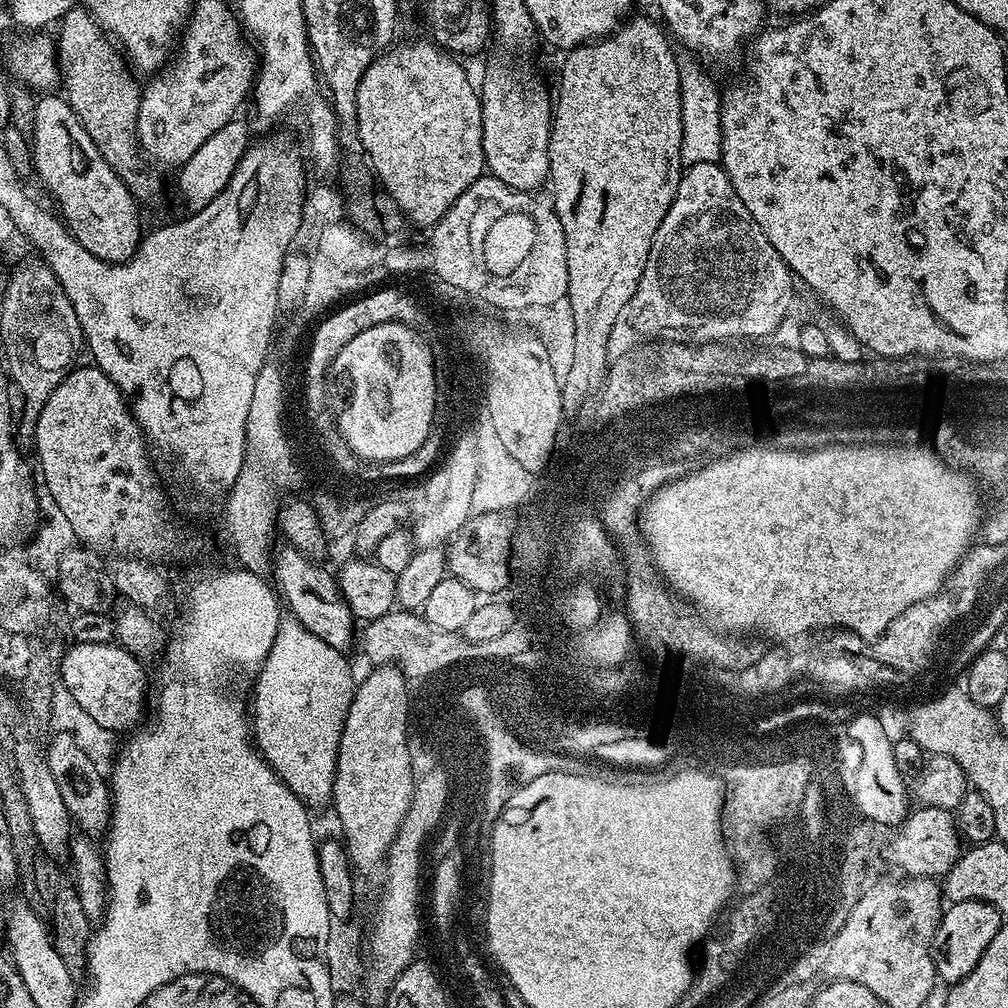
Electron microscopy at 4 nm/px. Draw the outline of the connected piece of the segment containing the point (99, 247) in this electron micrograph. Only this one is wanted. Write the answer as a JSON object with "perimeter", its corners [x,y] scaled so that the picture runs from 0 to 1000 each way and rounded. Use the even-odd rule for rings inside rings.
{"perimeter":[[[44,93],[32,111],[32,131],[30,129],[30,161],[36,166],[36,175],[44,182],[44,187],[56,197],[58,213],[67,225],[71,235],[89,252],[106,258],[108,262],[122,262],[137,249],[141,237],[139,230],[139,210],[137,199],[126,185],[113,173],[109,161],[101,157],[97,145],[85,133],[81,121],[73,113],[67,100],[60,93]]]}

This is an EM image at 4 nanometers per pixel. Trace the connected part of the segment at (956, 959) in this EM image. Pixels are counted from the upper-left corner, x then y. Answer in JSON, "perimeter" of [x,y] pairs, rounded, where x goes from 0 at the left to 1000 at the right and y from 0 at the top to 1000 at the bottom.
{"perimeter":[[[955,893],[940,897],[933,910],[933,918],[925,936],[925,953],[930,969],[936,975],[938,972],[938,977],[943,978],[961,968],[966,958],[970,958],[974,946],[978,946],[982,935],[986,935],[986,927],[990,927],[993,916],[993,905],[977,893]]]}

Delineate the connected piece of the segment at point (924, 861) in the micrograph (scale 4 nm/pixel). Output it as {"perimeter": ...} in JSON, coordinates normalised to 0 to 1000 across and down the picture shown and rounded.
{"perimeter":[[[916,800],[902,805],[896,817],[888,822],[889,830],[881,841],[881,853],[889,861],[894,861],[898,870],[919,869],[935,871],[946,859],[951,851],[954,838],[954,826],[948,816],[948,811],[938,802],[918,802]]]}

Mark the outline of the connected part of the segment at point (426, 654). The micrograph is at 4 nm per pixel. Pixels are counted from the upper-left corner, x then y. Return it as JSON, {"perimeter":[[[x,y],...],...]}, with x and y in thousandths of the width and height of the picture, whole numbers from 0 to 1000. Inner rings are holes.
{"perimeter":[[[389,604],[379,613],[364,616],[359,629],[359,641],[362,649],[368,656],[370,662],[377,662],[389,658],[397,662],[400,671],[414,680],[419,671],[432,673],[433,664],[439,665],[442,656],[446,653],[453,654],[457,648],[463,645],[463,640],[458,636],[459,626],[435,627],[426,615],[412,607],[405,607],[401,604]]]}

